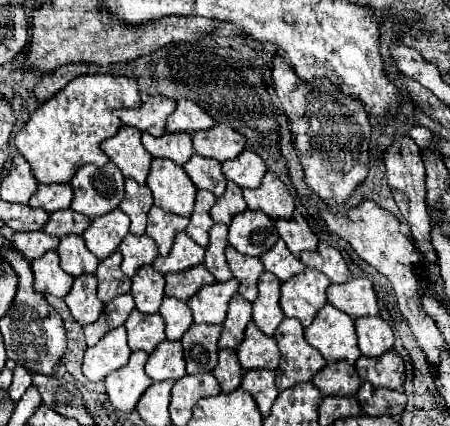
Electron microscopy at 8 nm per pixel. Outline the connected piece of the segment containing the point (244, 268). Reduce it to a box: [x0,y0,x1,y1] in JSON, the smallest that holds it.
[226,245,264,303]

